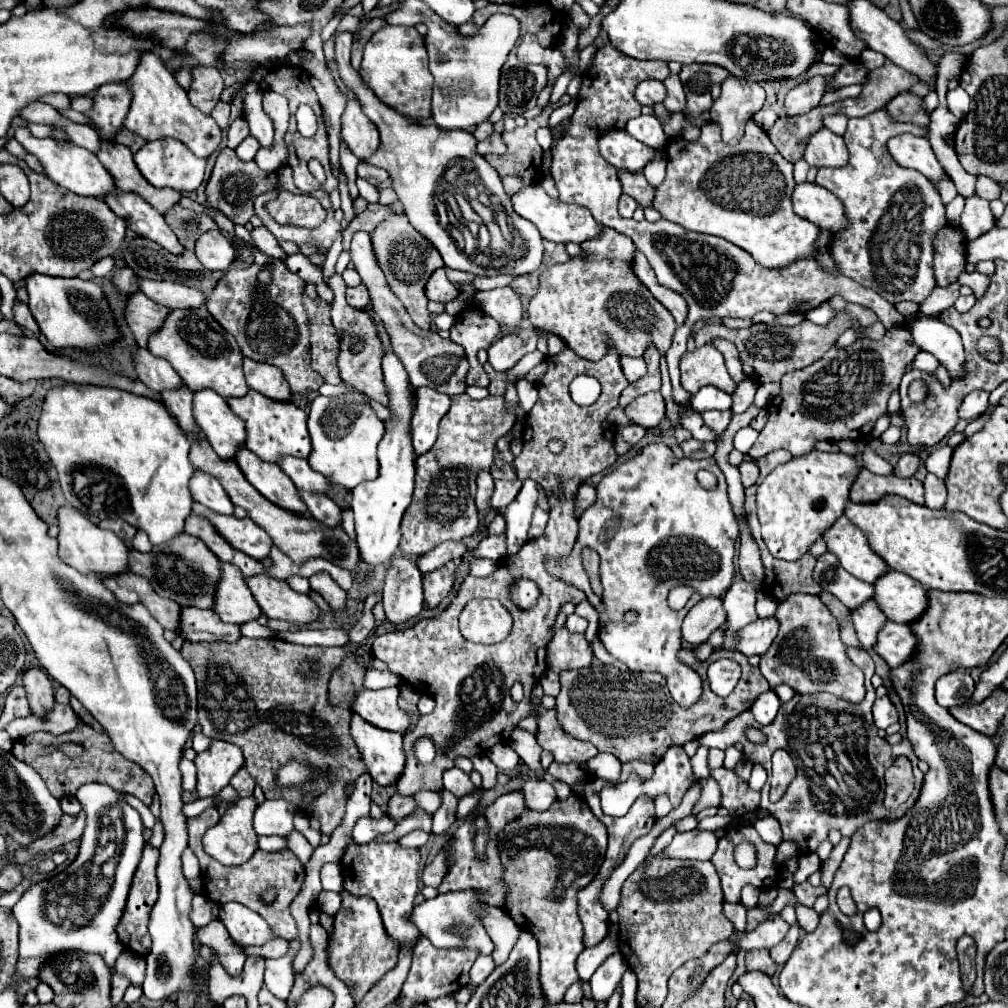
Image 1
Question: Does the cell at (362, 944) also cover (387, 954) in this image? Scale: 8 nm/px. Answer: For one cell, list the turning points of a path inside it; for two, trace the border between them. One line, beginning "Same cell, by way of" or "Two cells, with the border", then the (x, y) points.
Same cell, by way of (374, 953)

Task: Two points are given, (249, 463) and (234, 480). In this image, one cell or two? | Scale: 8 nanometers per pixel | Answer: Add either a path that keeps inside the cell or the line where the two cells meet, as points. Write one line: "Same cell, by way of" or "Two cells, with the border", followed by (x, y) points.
Two cells, with the border (235, 459), (246, 480), (264, 498), (282, 508), (288, 509), (289, 513), (296, 512), (296, 514), (309, 516)

